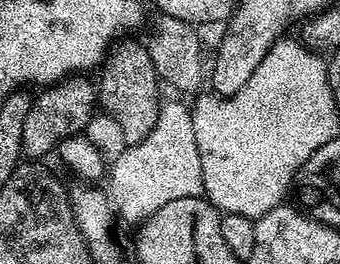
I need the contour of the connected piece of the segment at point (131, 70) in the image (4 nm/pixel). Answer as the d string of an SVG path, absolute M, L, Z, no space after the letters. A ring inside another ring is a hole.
M130 39L122 40L118 42L111 51L108 52L107 58L104 60L102 67L100 68L99 73L101 73L99 79L97 78L97 101L100 105L100 108L103 108L115 119L116 123L119 125L119 129L121 131L123 140L126 144L139 143L145 137L149 135L149 133L153 129L153 125L156 124L157 117L159 116L159 109L161 106L161 98L159 99L159 87L161 88L161 80L156 73L156 67L153 65L151 54L146 49L146 46L141 42L140 44L135 41L129 41Z

